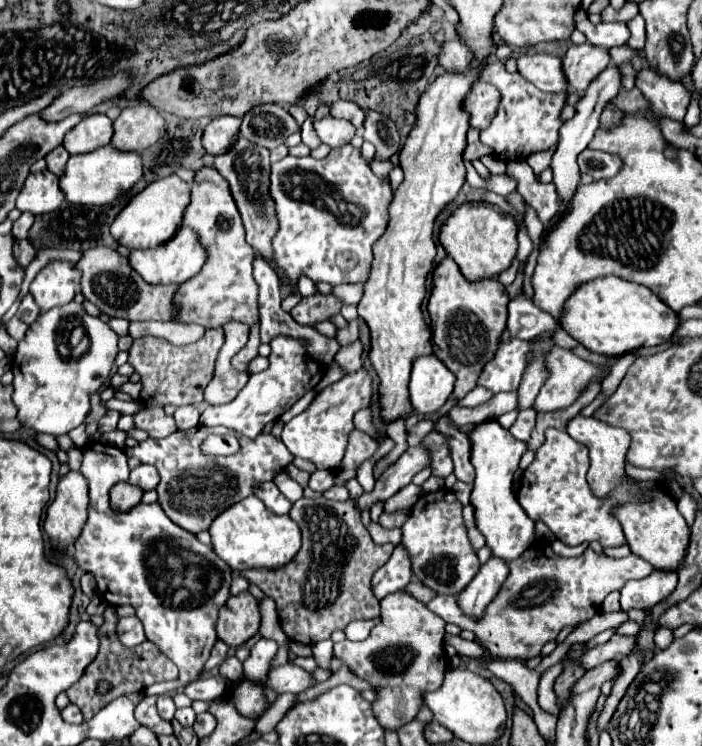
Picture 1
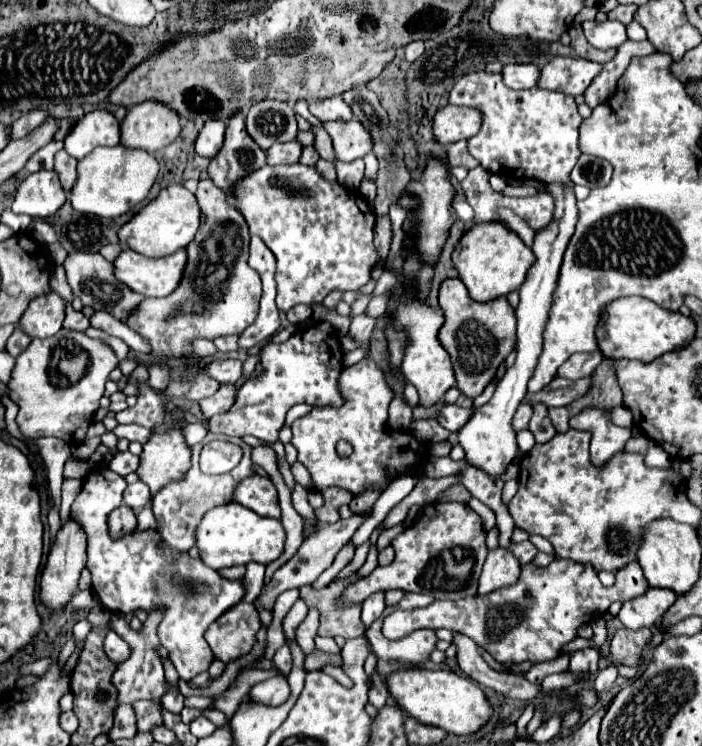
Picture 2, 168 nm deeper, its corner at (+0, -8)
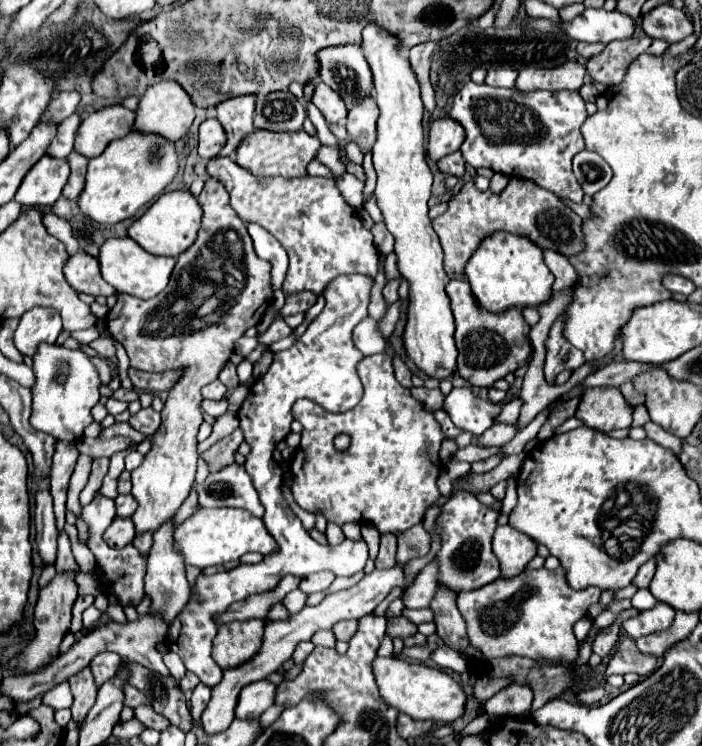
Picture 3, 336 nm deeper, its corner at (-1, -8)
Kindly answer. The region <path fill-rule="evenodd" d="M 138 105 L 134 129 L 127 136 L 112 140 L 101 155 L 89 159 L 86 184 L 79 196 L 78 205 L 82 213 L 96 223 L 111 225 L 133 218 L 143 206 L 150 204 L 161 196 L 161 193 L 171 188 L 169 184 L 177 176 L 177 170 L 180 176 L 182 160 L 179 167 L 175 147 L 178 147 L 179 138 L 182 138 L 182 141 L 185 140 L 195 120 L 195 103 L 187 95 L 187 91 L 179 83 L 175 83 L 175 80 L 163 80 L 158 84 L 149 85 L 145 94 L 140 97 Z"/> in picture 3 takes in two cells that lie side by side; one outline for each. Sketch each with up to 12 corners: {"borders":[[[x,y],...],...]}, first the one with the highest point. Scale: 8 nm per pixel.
{"borders":[[[175,80],[149,85],[134,130],[185,140],[195,103]],[[134,129],[89,159],[82,213],[133,218],[180,176],[177,143]]]}

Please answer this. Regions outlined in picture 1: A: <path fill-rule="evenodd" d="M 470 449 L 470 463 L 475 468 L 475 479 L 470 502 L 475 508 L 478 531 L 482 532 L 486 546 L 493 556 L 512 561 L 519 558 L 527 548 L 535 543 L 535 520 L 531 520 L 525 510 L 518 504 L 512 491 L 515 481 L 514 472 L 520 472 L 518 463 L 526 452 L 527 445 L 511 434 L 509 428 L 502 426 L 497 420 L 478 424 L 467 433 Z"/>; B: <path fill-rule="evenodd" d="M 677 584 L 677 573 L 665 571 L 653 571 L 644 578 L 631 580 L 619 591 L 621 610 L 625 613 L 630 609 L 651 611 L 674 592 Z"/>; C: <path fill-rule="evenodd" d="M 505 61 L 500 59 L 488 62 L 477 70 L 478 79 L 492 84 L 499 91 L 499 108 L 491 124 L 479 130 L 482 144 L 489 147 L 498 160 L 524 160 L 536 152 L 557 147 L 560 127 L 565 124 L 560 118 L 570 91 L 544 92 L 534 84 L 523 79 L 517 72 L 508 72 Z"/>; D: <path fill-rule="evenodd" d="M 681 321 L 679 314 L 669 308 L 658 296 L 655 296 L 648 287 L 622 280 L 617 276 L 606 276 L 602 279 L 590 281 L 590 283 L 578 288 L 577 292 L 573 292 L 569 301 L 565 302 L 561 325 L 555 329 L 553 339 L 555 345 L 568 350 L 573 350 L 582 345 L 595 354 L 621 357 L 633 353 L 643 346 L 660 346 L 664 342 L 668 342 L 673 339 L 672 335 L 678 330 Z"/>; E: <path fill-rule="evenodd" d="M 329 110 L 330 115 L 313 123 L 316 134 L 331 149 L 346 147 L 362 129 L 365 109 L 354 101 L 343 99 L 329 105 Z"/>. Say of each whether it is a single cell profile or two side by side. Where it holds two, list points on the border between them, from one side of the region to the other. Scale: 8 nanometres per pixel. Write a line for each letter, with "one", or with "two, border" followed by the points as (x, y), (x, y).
A: one
B: one
C: one
D: two, border (559, 326), (574, 337), (579, 344)
E: two, border (330, 115), (347, 119), (358, 131)

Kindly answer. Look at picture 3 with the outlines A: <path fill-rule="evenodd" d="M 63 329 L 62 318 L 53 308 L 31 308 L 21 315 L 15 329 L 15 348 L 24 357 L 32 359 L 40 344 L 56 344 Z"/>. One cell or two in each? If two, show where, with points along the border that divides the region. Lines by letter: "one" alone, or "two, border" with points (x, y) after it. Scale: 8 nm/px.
A: one

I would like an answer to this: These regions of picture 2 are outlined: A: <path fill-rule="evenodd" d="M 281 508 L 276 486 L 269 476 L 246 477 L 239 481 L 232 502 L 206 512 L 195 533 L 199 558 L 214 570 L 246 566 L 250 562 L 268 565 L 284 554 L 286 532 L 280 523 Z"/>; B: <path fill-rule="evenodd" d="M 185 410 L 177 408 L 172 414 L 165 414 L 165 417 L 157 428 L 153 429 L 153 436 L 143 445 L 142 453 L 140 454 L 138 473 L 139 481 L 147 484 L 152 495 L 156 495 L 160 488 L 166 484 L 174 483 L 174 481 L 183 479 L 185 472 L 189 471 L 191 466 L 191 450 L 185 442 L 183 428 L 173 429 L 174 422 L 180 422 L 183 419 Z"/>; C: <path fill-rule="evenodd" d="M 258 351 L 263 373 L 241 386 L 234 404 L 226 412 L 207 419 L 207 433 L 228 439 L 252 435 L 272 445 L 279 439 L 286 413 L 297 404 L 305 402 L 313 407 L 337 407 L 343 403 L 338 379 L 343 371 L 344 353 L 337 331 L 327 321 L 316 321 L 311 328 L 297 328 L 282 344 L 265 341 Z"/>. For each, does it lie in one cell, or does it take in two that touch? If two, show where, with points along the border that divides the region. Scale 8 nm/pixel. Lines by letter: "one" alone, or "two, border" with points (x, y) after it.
A: two, border (232, 502), (239, 503), (260, 515), (278, 519)
B: one
C: one

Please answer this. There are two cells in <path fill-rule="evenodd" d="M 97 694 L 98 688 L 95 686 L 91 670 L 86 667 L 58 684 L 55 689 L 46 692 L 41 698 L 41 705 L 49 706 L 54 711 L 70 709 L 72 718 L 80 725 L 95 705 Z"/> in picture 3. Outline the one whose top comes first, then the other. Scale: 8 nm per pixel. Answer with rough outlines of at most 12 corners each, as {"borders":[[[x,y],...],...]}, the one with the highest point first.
{"borders":[[[89,667],[70,676],[72,718],[80,725],[98,688]],[[68,680],[46,692],[41,705],[54,711],[70,709],[73,696]]]}

